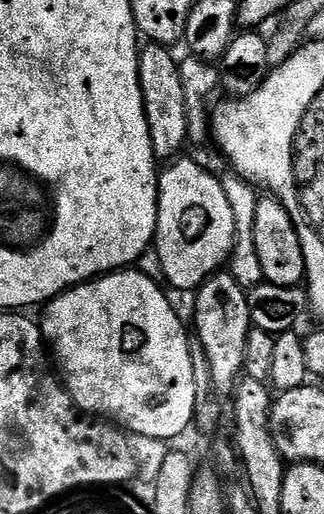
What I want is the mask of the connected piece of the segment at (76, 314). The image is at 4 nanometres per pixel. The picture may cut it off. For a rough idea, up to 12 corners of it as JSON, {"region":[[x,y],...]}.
{"region":[[139,271],[74,285],[39,322],[81,411],[174,442],[190,333]]}

